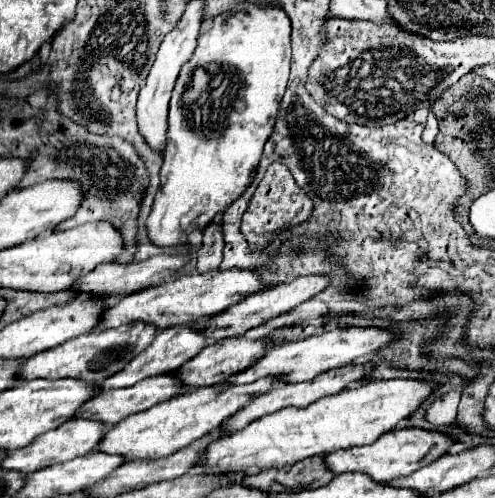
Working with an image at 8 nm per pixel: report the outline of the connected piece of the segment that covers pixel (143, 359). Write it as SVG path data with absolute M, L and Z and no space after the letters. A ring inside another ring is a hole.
M174 326L174 330L164 330L162 334L156 334L154 340L148 344L148 348L144 352L136 354L120 372L116 372L114 376L100 382L98 392L116 390L116 388L124 388L124 386L134 386L136 382L140 382L144 378L174 372L174 370L178 370L178 366L182 366L184 362L194 358L194 354L198 354L204 346L206 346L206 338L202 338L200 330L192 330L190 326Z

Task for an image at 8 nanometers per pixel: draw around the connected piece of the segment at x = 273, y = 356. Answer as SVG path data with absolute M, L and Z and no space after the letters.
M344 328L344 330L330 330L324 332L322 336L310 336L300 342L290 342L290 344L280 344L274 346L274 350L268 350L264 358L242 370L236 378L222 382L222 386L238 386L238 384L250 384L260 378L272 376L282 382L304 382L310 380L318 374L324 374L326 370L334 366L346 366L348 362L374 354L386 344L392 342L392 334L386 330L376 330L376 328Z

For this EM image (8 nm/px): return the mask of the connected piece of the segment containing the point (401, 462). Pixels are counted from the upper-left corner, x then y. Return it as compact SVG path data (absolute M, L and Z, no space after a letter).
M402 428L394 432L382 434L376 442L370 446L356 446L350 450L338 450L324 456L326 468L332 474L344 474L344 472L362 472L368 474L374 482L388 482L390 478L400 478L406 474L412 474L414 470L420 470L422 466L438 460L446 448L450 448L454 442L446 434L440 432L426 432L418 428Z

